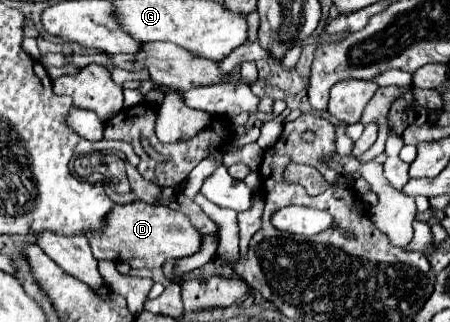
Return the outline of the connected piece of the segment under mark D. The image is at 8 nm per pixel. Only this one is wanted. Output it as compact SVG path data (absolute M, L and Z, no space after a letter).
M145 202L113 206L103 222L103 228L89 230L85 236L97 260L115 260L115 262L123 260L131 268L149 268L149 270L163 266L165 260L191 256L201 246L201 236L183 214L177 214L167 206L151 206Z

